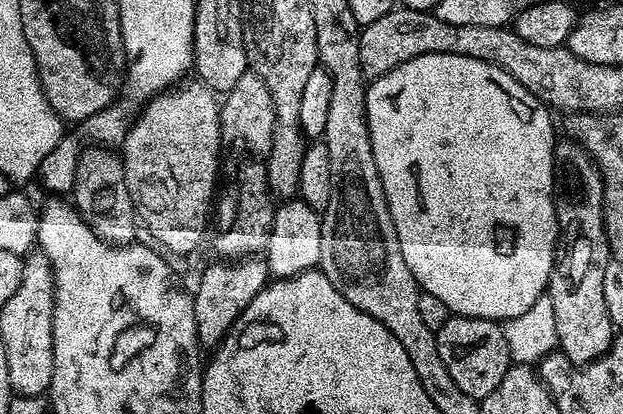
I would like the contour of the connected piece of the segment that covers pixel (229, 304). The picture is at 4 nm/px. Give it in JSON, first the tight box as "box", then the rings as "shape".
{"box":[192,256,270,350],"shape":[[[256,256],[237,262],[216,262],[203,272],[192,294],[196,338],[204,350],[216,349],[224,341],[238,316],[246,310],[254,296],[266,287],[270,278],[267,261]]]}

